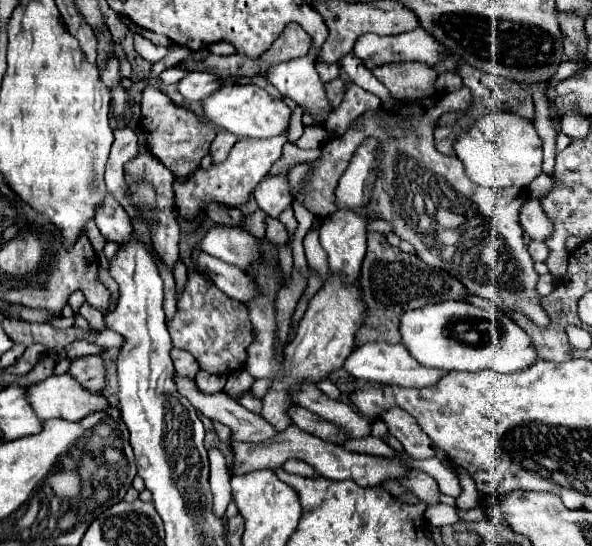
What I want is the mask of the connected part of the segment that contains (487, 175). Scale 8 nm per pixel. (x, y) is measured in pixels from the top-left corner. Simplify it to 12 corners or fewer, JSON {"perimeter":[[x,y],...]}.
{"perimeter":[[492,112],[454,140],[468,178],[526,188],[542,172],[534,122]]}

